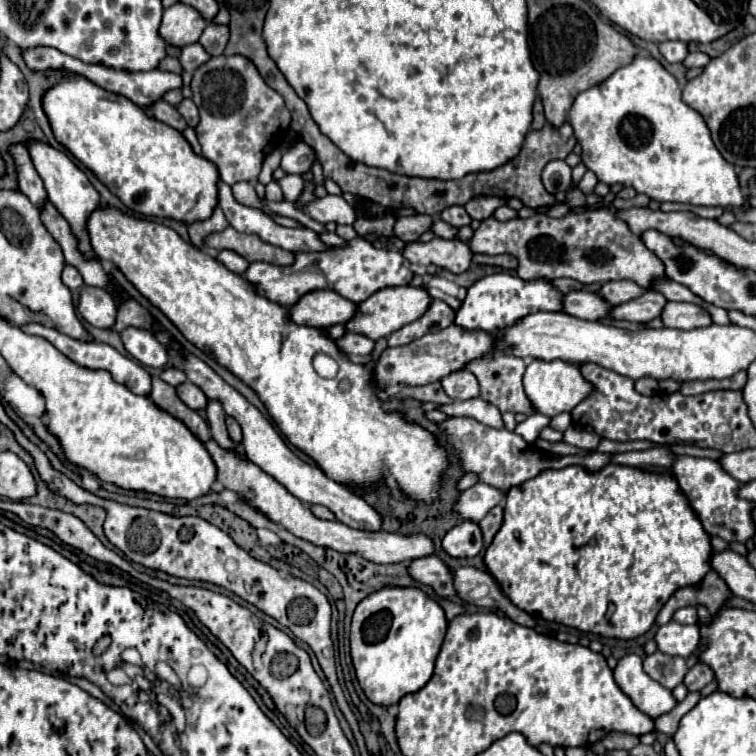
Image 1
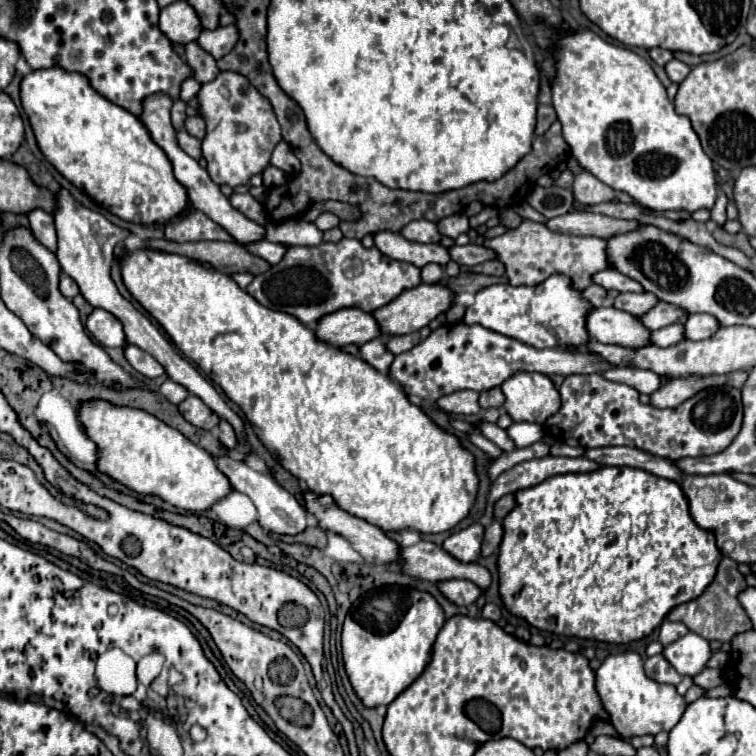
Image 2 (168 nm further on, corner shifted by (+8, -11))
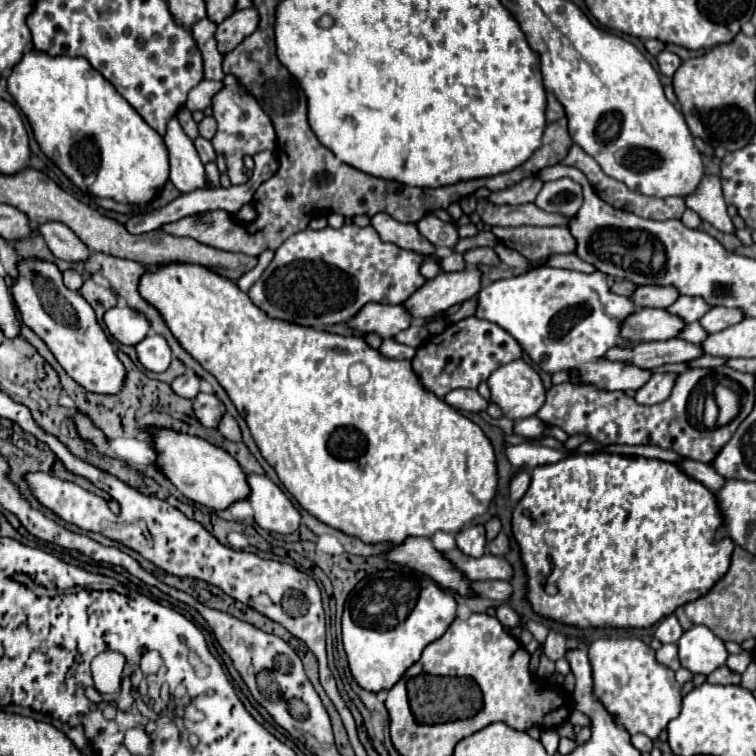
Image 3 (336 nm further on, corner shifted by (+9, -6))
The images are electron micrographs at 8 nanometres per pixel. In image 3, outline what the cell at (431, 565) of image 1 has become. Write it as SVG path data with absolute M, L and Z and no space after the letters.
M472 581L470 587L474 593L496 601L504 601L512 595L512 587L508 581Z

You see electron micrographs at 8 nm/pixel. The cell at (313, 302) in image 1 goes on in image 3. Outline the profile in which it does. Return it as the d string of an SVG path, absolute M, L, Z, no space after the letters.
M368 303L348 321L348 327L360 333L376 333L382 339L386 339L386 337L394 337L398 331L402 331L410 323L412 323L412 317L402 305Z

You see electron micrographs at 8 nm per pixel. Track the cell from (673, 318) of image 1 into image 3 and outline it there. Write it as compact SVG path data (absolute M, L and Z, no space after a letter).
M712 307L702 319L700 325L706 329L706 333L716 333L722 331L724 327L730 327L734 323L742 321L740 311L732 311L728 307Z

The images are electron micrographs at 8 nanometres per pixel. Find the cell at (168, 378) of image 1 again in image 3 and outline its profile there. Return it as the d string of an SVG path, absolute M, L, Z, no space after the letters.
M186 371L184 375L176 377L172 383L170 383L172 391L180 397L186 397L186 399L194 399L198 395L198 375L194 371Z

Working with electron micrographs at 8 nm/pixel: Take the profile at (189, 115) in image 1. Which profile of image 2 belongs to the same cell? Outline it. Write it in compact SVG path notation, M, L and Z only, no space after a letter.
M201 116L187 118L185 130L187 130L191 136L195 136L195 138L203 138L203 136L205 136L205 120L203 120Z

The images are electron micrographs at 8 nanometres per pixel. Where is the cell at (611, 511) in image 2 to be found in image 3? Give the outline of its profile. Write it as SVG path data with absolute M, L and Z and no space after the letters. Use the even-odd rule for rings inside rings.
M598 453L598 455L574 455L566 457L552 465L542 465L532 469L532 481L526 495L518 501L518 507L512 513L512 533L520 545L520 557L526 567L528 575L528 601L540 617L566 623L580 629L590 627L652 627L660 619L674 613L676 607L694 601L706 595L712 585L728 571L730 555L734 543L730 539L716 537L718 527L722 525L722 515L716 505L716 497L708 491L702 483L696 483L688 475L684 475L674 463L658 461L658 459L644 459L644 457L628 457L628 455L612 455L612 453ZM546 585L556 587L556 593L546 593Z

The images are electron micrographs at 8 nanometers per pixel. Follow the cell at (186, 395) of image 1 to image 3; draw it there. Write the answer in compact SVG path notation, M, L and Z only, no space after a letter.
M198 393L192 399L194 405L194 415L196 419L204 425L204 427L218 427L226 407L222 405L222 401L216 395L206 395L206 393Z

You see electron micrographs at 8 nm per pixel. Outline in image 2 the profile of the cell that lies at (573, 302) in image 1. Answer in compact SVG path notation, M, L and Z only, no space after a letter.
M593 308L587 316L587 330L591 338L601 344L617 344L623 348L643 348L651 344L651 330L629 312L617 308Z

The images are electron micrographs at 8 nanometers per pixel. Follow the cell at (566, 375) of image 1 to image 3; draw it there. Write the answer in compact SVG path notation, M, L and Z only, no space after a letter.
M524 359L500 365L490 375L488 387L492 401L512 421L536 415L546 399L540 375Z

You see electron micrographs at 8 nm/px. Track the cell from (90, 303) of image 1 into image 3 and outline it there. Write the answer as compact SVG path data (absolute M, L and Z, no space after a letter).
M118 303L112 309L108 309L104 313L104 323L110 335L122 345L136 345L150 331L146 317L124 303Z

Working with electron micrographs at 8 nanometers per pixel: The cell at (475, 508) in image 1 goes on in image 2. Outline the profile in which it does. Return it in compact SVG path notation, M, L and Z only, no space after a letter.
M515 494L503 496L503 498L497 502L497 506L495 506L495 518L501 522L501 520L513 510L513 506L515 506Z

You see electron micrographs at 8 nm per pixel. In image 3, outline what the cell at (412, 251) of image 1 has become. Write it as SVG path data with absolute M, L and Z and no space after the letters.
M374 215L372 217L372 227L378 231L380 239L386 243L394 243L400 249L408 249L420 255L432 255L434 253L434 245L424 239L418 229L412 223L400 223L396 219L392 219L390 215Z

